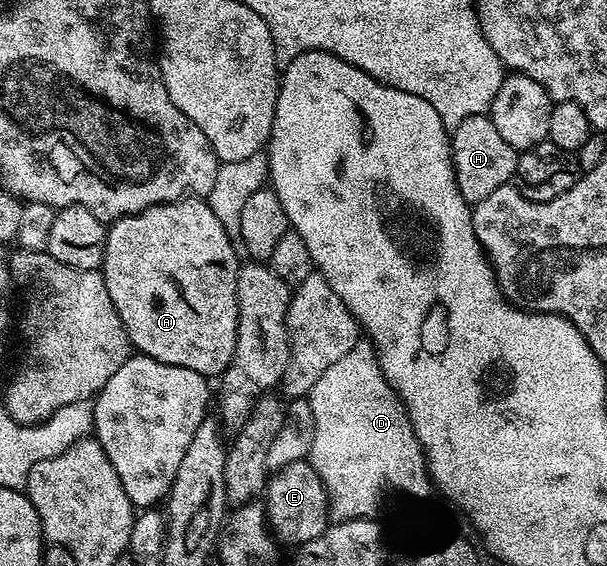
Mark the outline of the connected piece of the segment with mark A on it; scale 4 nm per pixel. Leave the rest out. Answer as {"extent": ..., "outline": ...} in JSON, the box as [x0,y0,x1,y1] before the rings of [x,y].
{"extent":[102,198,242,378],"outline":[[[204,198],[155,204],[111,221],[104,238],[102,271],[110,302],[114,302],[118,318],[122,318],[129,345],[141,356],[194,370],[206,378],[223,376],[232,361],[238,326],[236,283],[242,260],[236,257],[236,248],[226,234],[226,226],[218,222],[218,214]]]}

